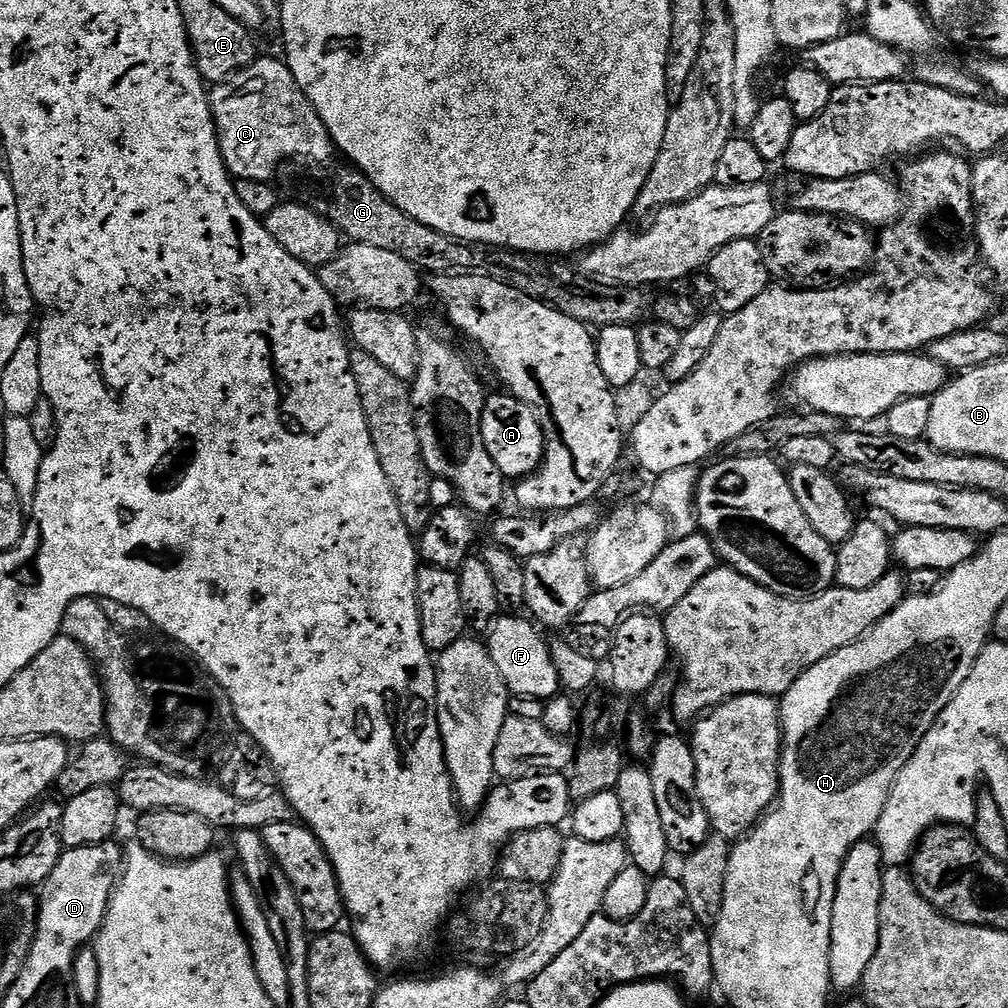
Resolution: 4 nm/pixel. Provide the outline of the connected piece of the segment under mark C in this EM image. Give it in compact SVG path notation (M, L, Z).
M257 58L252 61L252 65L248 68L243 68L241 72L236 72L233 76L229 76L223 84L215 85L210 92L210 107L212 110L212 121L216 124L216 134L220 138L220 153L224 159L224 164L228 168L228 175L236 180L262 180L267 181L269 179L268 172L272 172L279 166L283 160L292 160L295 156L301 156L304 160L316 160L312 162L328 162L334 153L334 145L332 142L332 135L326 130L326 126L322 122L320 116L314 110L312 103L304 96L304 92L296 84L292 71L288 69L287 63L283 59L277 58L277 60L263 60L263 58Z

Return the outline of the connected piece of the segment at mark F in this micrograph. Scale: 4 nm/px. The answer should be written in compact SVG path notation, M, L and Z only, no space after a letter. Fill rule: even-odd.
M520 614L497 615L486 637L488 653L494 658L494 666L498 666L498 674L502 674L502 682L513 697L529 696L547 702L561 691L558 670L552 661L549 641L544 641L540 637L541 629L528 620L523 620Z

